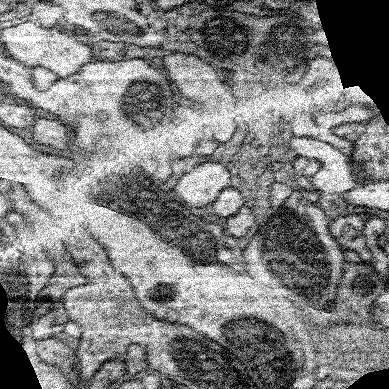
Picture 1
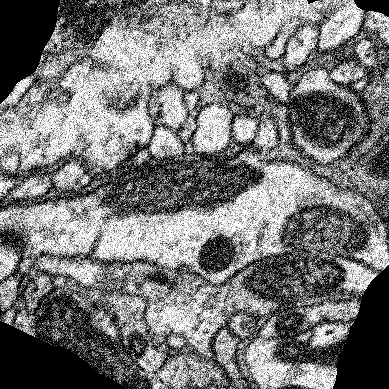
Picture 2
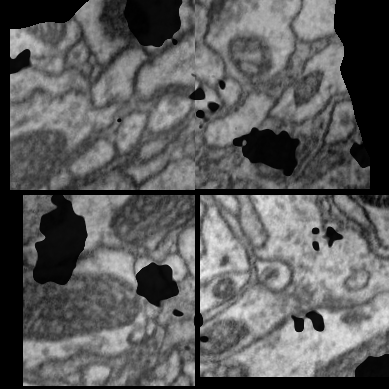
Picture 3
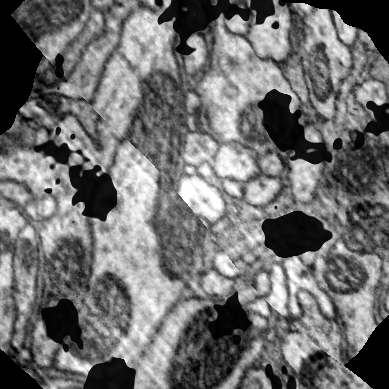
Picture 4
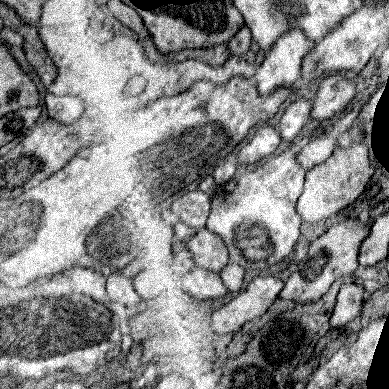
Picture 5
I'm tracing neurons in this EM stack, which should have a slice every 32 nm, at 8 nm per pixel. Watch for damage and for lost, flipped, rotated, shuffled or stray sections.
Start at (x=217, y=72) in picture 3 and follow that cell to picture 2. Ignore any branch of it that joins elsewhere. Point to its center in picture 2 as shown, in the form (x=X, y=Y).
(x=167, y=107)

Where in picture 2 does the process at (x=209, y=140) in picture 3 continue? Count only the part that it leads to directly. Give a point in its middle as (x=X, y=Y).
(x=122, y=45)

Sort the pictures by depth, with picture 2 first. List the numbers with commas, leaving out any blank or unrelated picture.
2, 1, 4, 5, 3

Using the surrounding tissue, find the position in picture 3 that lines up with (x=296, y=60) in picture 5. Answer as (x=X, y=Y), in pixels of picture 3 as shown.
(x=134, y=72)

